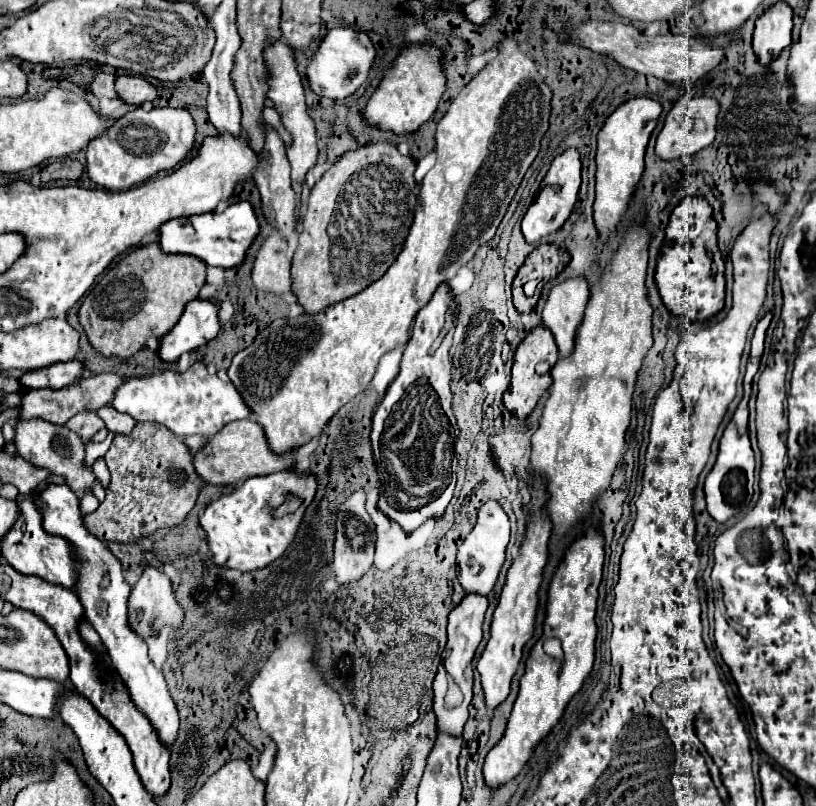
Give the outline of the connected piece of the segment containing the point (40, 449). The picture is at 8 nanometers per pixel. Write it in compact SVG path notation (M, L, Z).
M20 421L16 425L14 443L20 457L24 457L28 463L40 469L48 469L52 475L64 477L64 483L74 493L82 495L86 491L92 491L96 477L92 469L84 463L84 441L70 429L60 427L60 425L50 425L48 421Z

